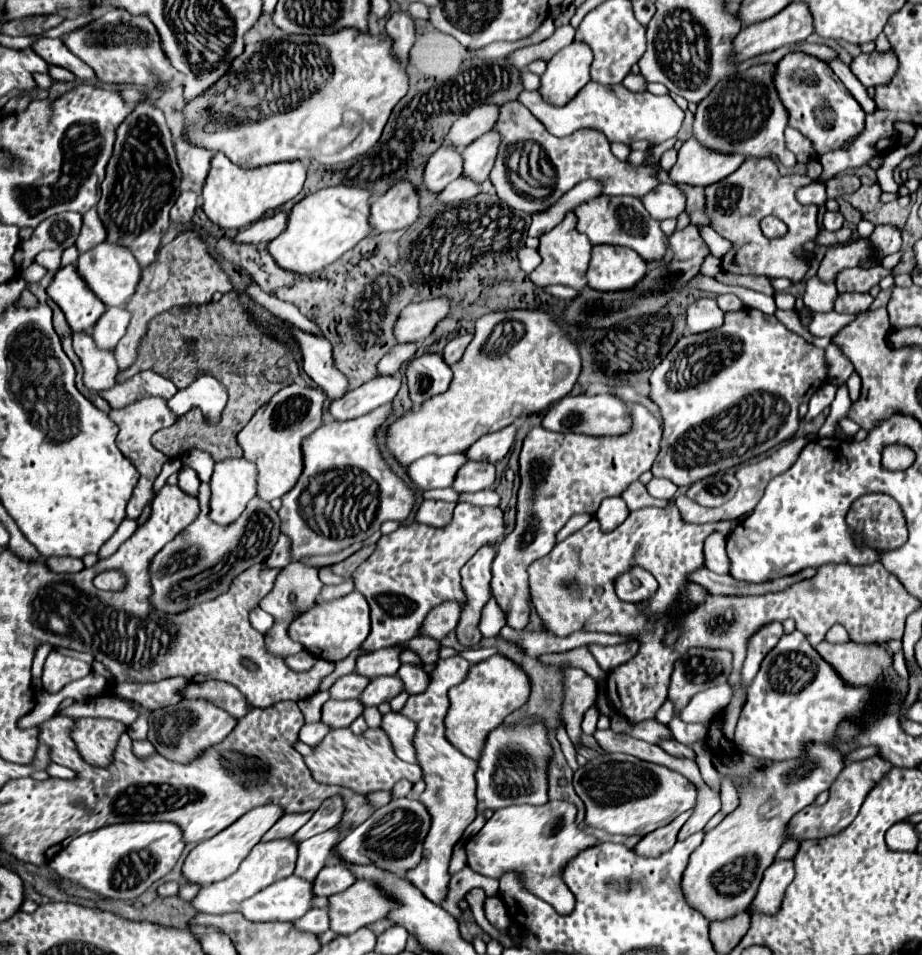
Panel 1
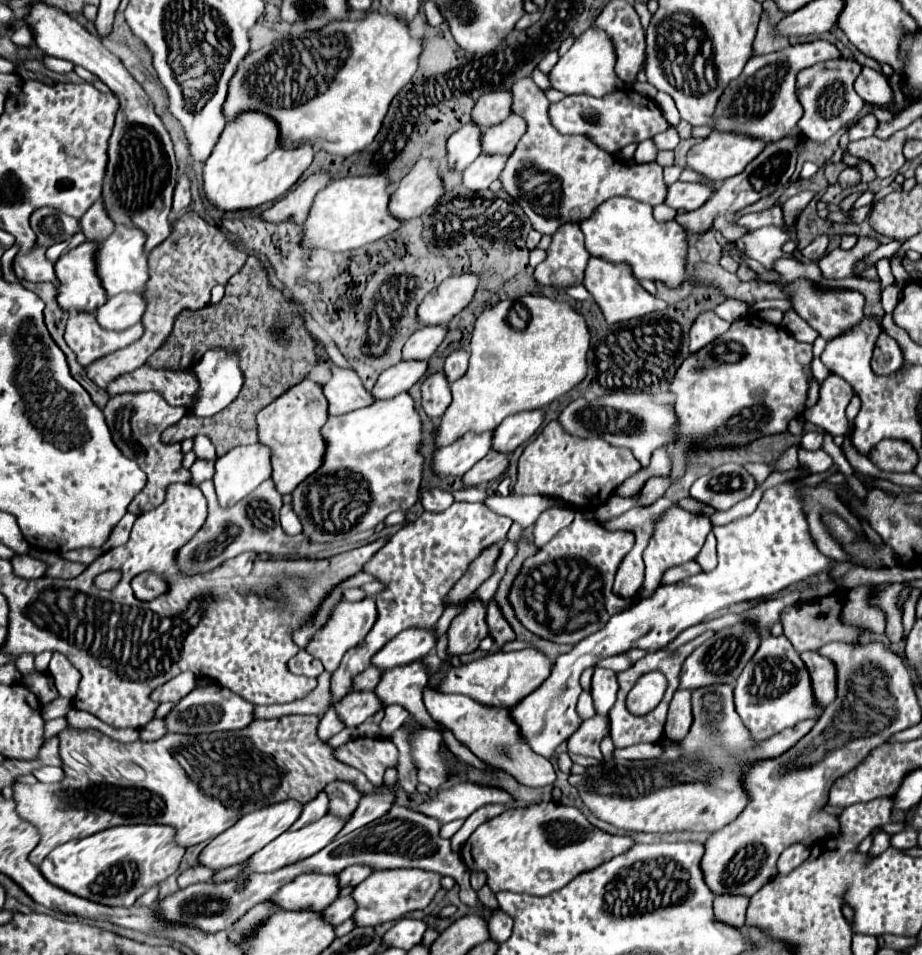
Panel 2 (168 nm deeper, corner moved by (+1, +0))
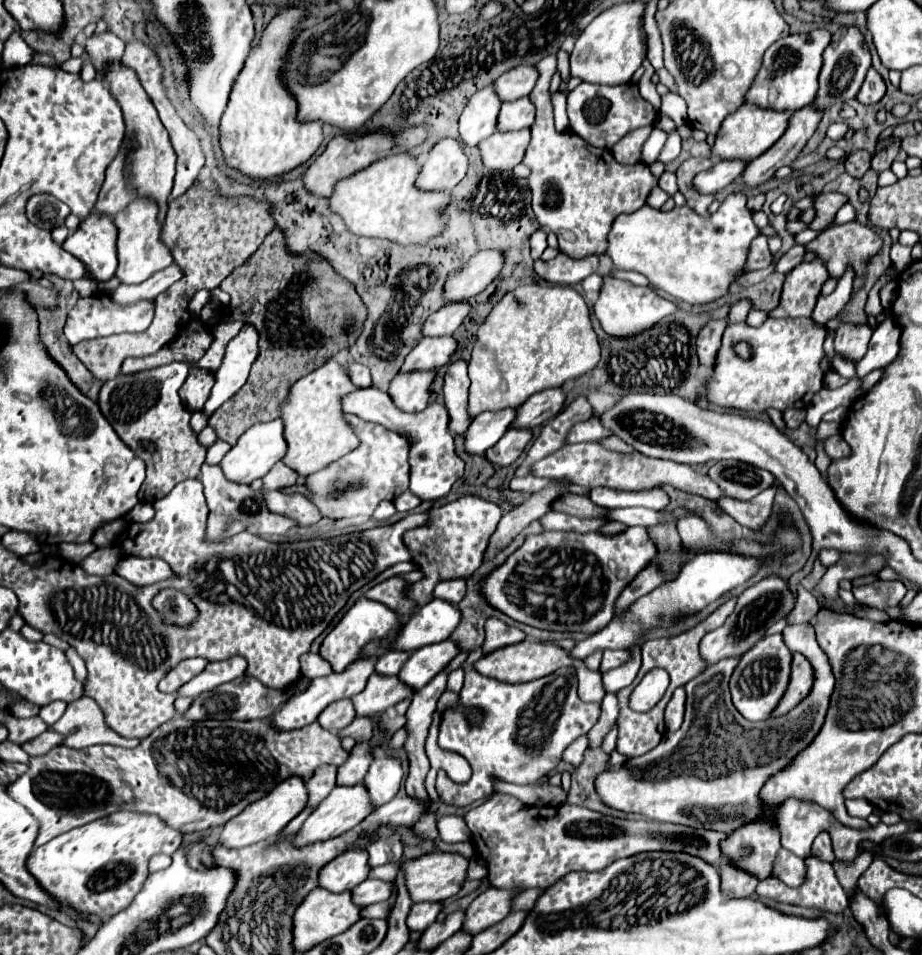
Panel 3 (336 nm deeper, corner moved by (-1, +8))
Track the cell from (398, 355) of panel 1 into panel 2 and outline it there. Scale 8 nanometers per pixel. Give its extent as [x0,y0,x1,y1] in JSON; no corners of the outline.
[402,326,448,360]

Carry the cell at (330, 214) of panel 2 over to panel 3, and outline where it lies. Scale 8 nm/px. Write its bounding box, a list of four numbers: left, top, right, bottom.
[330,154,448,244]

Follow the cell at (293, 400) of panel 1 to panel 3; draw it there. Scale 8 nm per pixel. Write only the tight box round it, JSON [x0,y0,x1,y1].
[280,358,358,478]

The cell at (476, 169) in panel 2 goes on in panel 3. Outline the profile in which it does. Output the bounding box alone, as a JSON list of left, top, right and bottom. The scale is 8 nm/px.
[480,130,530,172]

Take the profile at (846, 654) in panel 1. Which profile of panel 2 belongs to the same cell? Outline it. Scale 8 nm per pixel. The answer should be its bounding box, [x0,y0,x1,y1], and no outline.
[802,652,836,706]

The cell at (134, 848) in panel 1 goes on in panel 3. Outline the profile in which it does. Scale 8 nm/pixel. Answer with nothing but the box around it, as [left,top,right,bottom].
[28,812,182,920]

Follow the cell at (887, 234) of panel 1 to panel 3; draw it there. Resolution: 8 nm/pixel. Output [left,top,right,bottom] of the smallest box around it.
[770,256,830,318]

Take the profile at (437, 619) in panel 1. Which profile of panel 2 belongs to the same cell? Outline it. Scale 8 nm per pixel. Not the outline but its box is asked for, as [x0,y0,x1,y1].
[446,546,502,604]

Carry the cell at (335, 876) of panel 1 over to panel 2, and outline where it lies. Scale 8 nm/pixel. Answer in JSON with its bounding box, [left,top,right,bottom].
[338,864,374,886]

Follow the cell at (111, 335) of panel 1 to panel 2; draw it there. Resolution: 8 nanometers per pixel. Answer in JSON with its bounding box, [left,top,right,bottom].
[96,292,146,330]

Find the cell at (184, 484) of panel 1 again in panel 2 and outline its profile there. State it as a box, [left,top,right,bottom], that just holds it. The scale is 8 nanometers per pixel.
[190,458,214,484]

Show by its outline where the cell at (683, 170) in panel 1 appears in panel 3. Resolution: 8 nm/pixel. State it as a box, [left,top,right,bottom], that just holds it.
[710,104,790,162]

